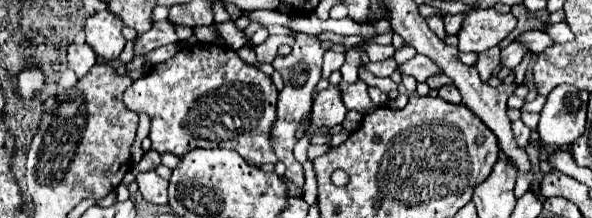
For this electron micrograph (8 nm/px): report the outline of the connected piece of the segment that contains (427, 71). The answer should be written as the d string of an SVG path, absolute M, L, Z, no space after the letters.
M416 54L414 58L410 58L408 62L404 62L400 66L400 74L414 76L418 82L424 82L428 76L438 74L438 72L440 72L440 68L430 58L426 58L422 54Z

